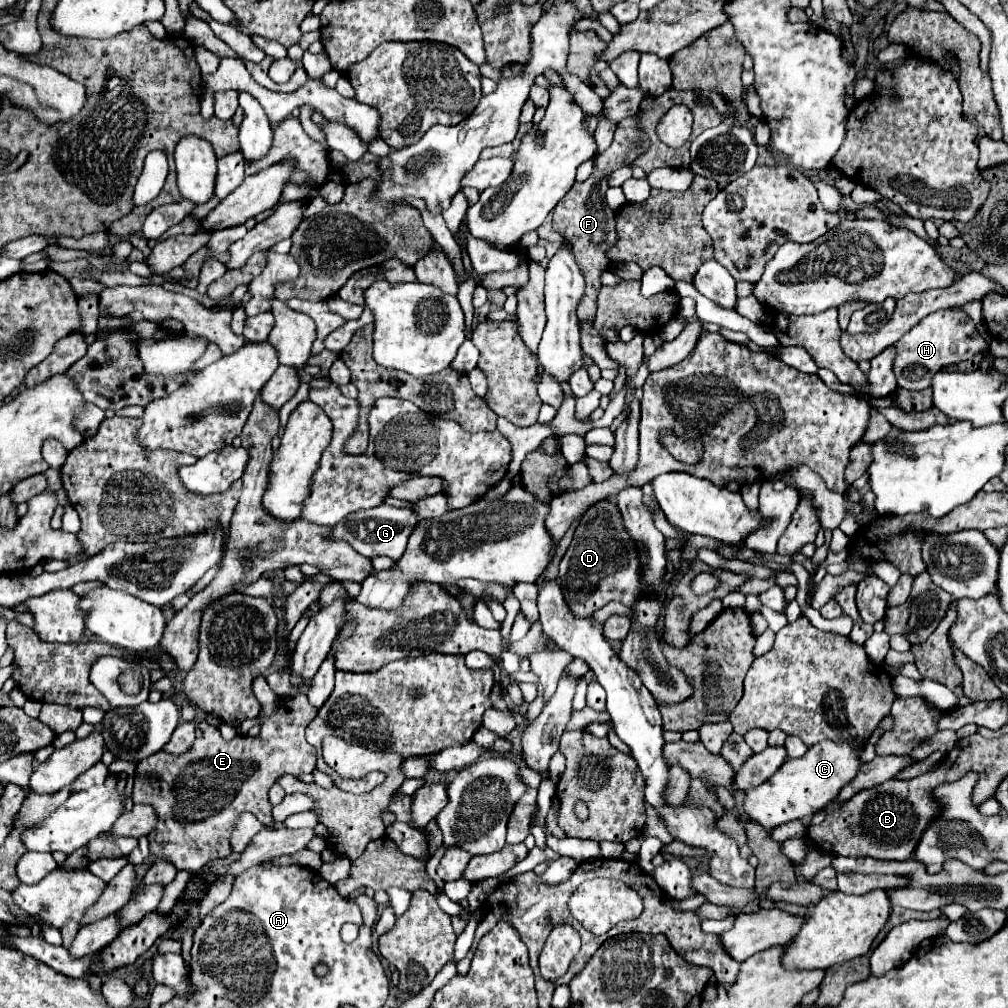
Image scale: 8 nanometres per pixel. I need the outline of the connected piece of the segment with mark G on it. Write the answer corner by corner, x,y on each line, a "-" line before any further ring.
379,505
373,509
361,509
355,513
349,513
343,517
335,527
331,527
331,539
333,541
347,541
357,553
365,553
367,557
377,557
377,555
387,555
393,561
399,559
405,551
407,537
411,535
415,523
419,521
417,513
409,509
399,509
393,505

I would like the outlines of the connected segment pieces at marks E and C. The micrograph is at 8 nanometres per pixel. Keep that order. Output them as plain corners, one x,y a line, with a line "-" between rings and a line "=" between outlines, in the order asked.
307,697
281,699
277,703
275,715
263,719
261,733
255,739
251,739
249,735
237,735
231,741
223,741
219,729
203,721
199,725
203,735
195,741
195,745
187,753
175,757
165,751
157,751
155,755
139,761
135,769
133,803
149,803
155,807
159,815
159,825
155,829
155,835
149,837
151,843
149,863
153,863
157,857
163,857
169,859
177,869
189,869
191,873
197,873
203,869
205,863
221,855
233,853
231,833
235,827
235,819
239,819
243,811
251,811
265,825
275,825
275,819
271,817
273,805
269,805
269,795
267,795
275,779
283,773
303,775
303,773
313,773
315,769
317,751
313,745
305,741
305,727
315,717
315,713
317,709
309,703
=
831,739
821,741
807,749
803,757
789,759
781,765
779,773
771,777
771,781
765,781
757,789
747,791
743,811
749,815
751,821
757,821
767,831
789,821
797,821
803,817
815,815
815,811
823,809
829,801
833,801
843,785
851,783
855,775
861,769
861,747
855,747
851,741
835,743

